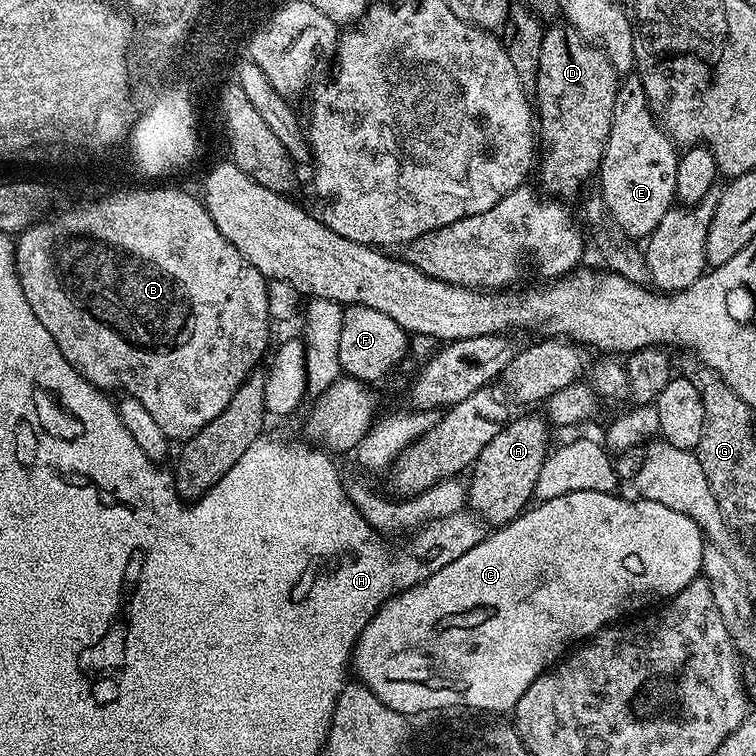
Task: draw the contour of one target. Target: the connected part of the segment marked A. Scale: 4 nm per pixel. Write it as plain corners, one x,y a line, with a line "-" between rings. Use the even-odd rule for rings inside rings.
543,415
541,417
520,416
517,420
511,420
509,419
501,427
498,434
494,434
494,438
490,438
490,442
486,442
486,446
482,446
482,454
478,454
478,458
470,469
472,481
467,481
466,484
467,507
488,526
508,524
515,516
519,516
529,507
528,499
533,499
534,493
537,491
539,470
543,466
545,456
550,451
550,445
548,445
550,424

